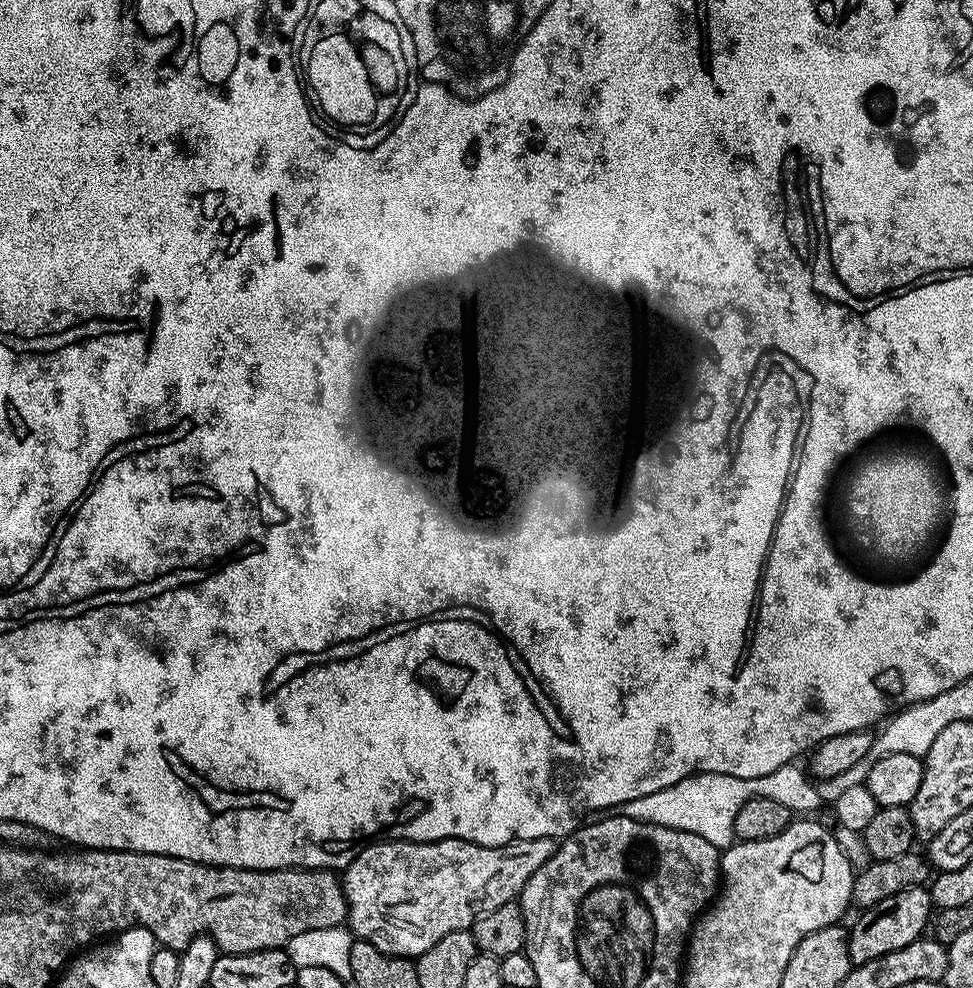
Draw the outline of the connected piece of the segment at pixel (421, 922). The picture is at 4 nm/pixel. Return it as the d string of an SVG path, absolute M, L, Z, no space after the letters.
M550 836L546 838L534 838L533 840L515 840L513 844L503 844L501 848L487 848L481 844L471 844L465 840L426 840L417 842L415 840L390 840L384 838L379 842L369 843L367 846L361 847L353 855L352 861L350 861L347 868L343 869L342 872L344 898L348 903L348 912L346 915L347 927L350 929L353 937L370 942L375 948L387 952L390 956L418 958L423 952L430 950L430 946L434 946L442 938L446 938L446 934L471 929L472 925L490 910L515 901L518 893L524 889L524 883L534 874L534 870L541 868L552 857L553 853L556 852L557 847L557 841Z

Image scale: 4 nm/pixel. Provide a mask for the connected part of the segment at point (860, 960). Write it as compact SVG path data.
M927 887L898 890L898 894L890 894L890 898L882 898L872 908L865 908L859 913L853 924L850 924L848 945L853 965L865 964L874 958L882 958L882 954L890 954L890 950L902 950L910 946L910 942L921 939L925 935L924 927L929 927L934 916L932 894Z

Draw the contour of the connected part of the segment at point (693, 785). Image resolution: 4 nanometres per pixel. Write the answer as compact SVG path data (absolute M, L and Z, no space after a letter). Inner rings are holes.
M793 762L786 766L778 766L774 774L766 774L762 778L734 778L726 774L713 772L697 772L682 782L674 782L674 786L666 786L666 790L658 790L658 794L646 794L646 798L634 798L622 805L622 814L626 818L641 820L647 824L666 826L674 830L682 830L690 834L698 834L698 838L706 838L717 850L731 848L734 843L732 830L734 818L738 810L750 798L765 796L774 798L774 802L782 802L793 810L805 808L805 813L812 814L822 804L816 784L809 773Z

